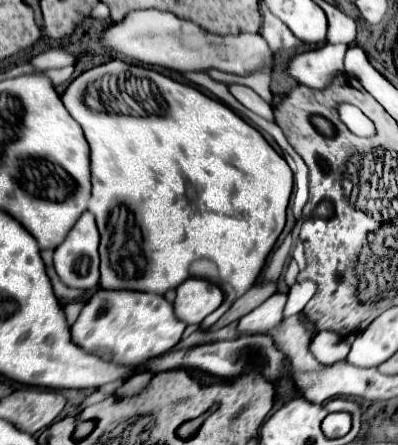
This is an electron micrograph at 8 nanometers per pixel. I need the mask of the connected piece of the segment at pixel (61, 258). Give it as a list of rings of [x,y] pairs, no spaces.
[[[83,212],[63,244],[55,250],[55,270],[73,288],[95,288],[99,284],[99,232],[91,212]]]

